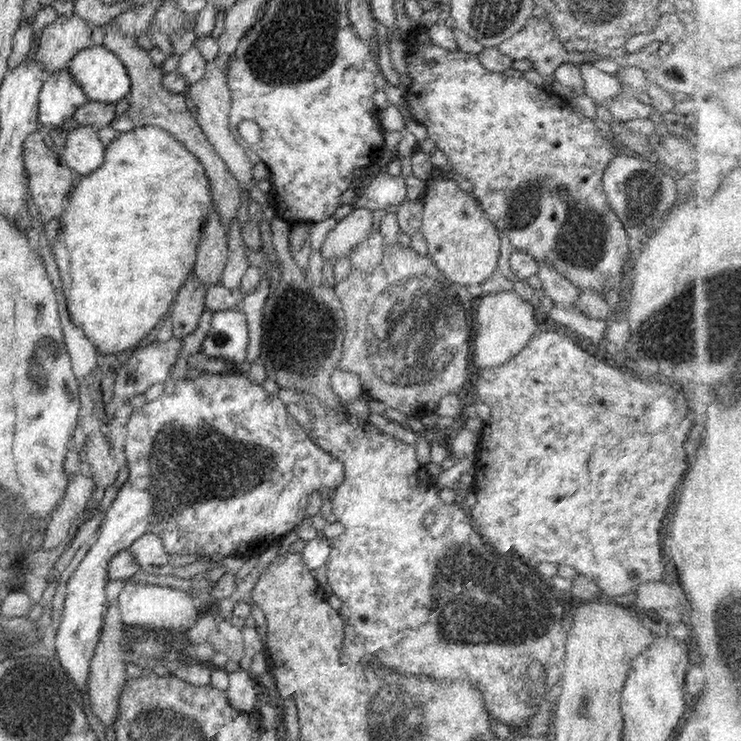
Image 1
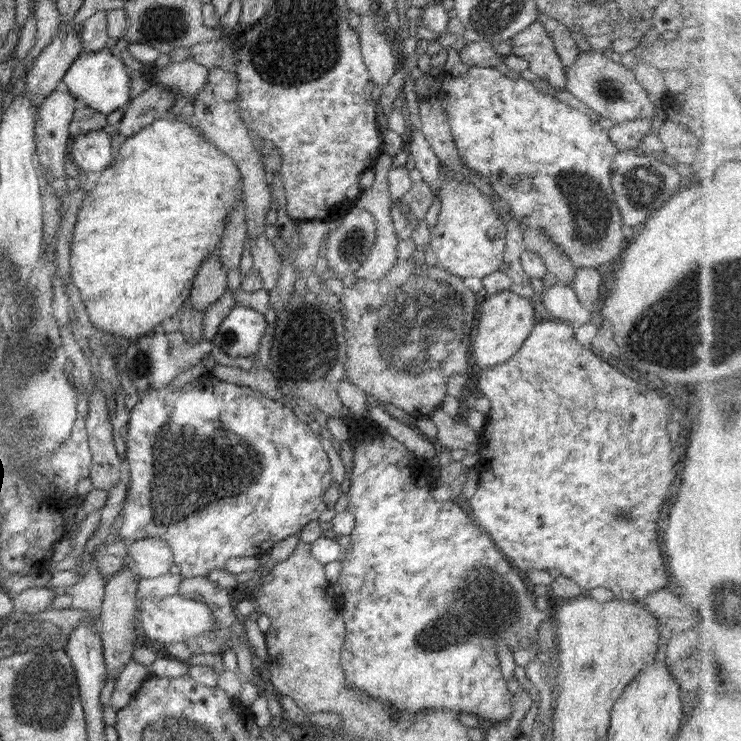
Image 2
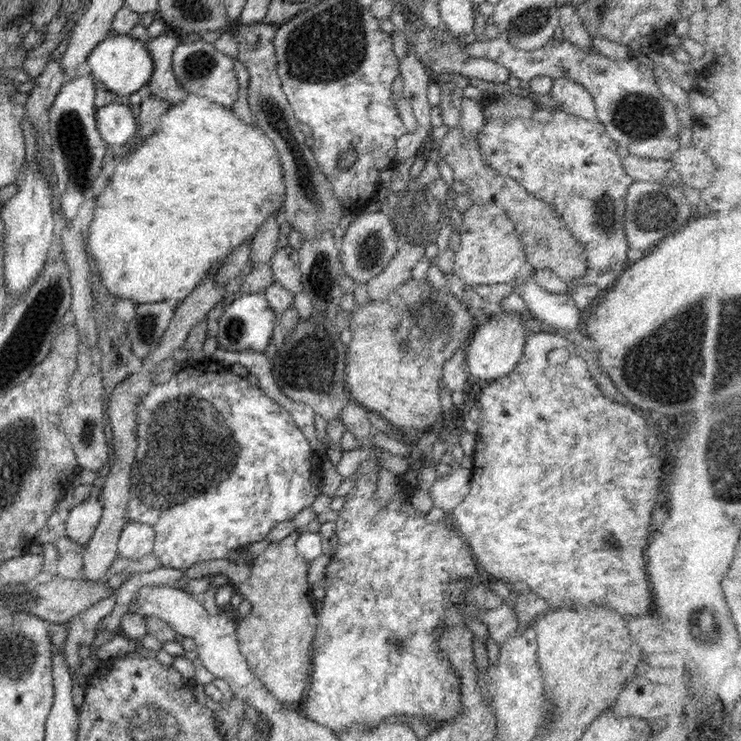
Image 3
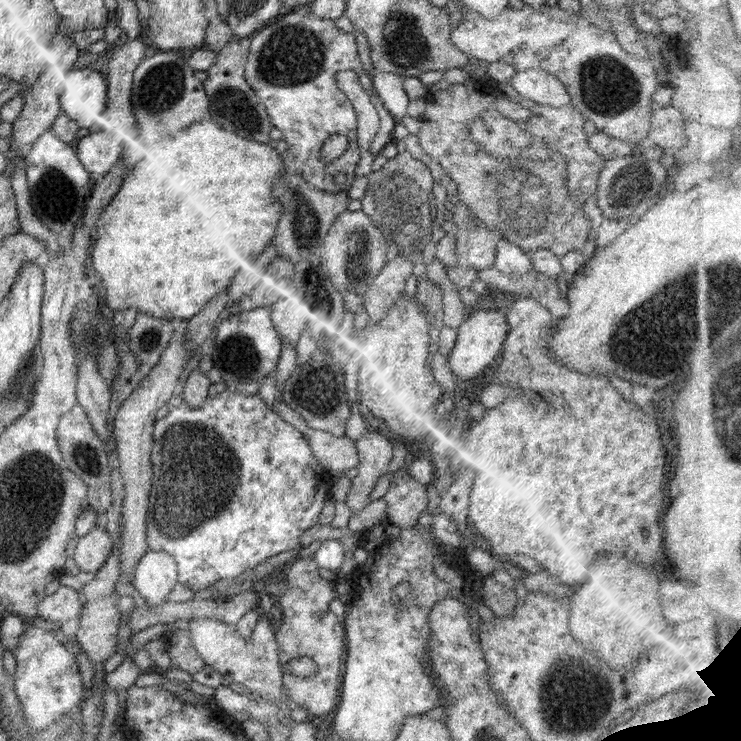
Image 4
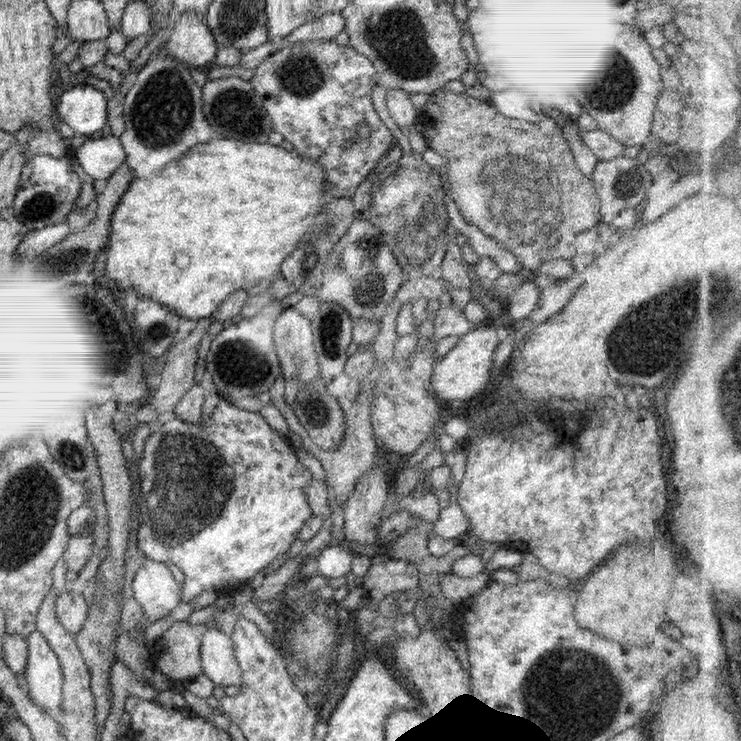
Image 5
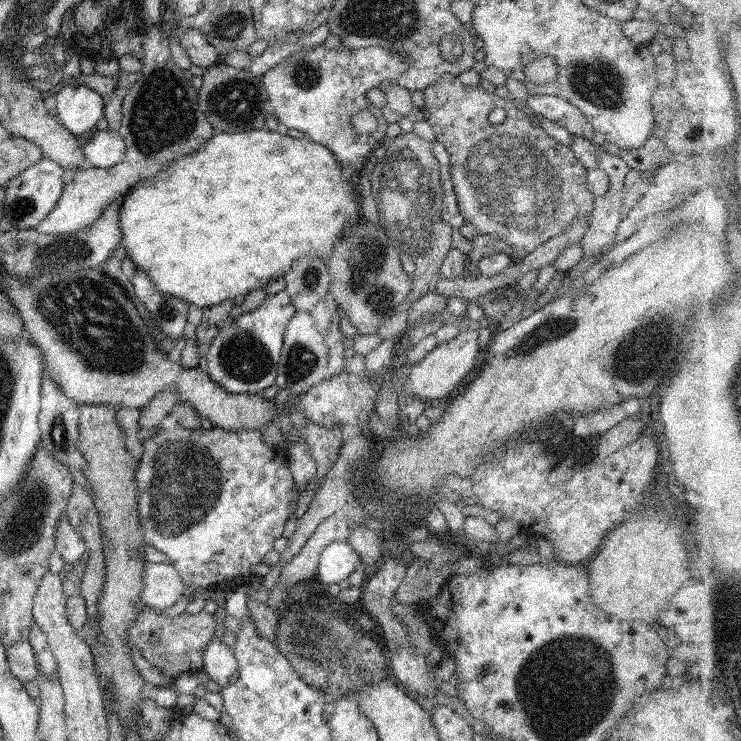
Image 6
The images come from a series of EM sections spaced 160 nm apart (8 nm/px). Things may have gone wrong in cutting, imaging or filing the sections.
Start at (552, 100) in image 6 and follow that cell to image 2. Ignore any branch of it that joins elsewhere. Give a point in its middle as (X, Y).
(534, 43)

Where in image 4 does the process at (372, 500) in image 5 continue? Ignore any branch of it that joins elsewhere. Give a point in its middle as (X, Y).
(375, 451)

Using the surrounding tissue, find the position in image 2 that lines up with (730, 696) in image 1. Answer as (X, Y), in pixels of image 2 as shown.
(725, 699)

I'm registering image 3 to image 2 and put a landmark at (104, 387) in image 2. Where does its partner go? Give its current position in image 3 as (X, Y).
(104, 361)

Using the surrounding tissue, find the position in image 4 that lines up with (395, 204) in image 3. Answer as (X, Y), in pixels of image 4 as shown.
(375, 199)

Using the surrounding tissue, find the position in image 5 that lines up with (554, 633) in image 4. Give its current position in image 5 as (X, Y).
(552, 638)

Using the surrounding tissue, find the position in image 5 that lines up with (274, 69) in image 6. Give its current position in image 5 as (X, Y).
(275, 77)

